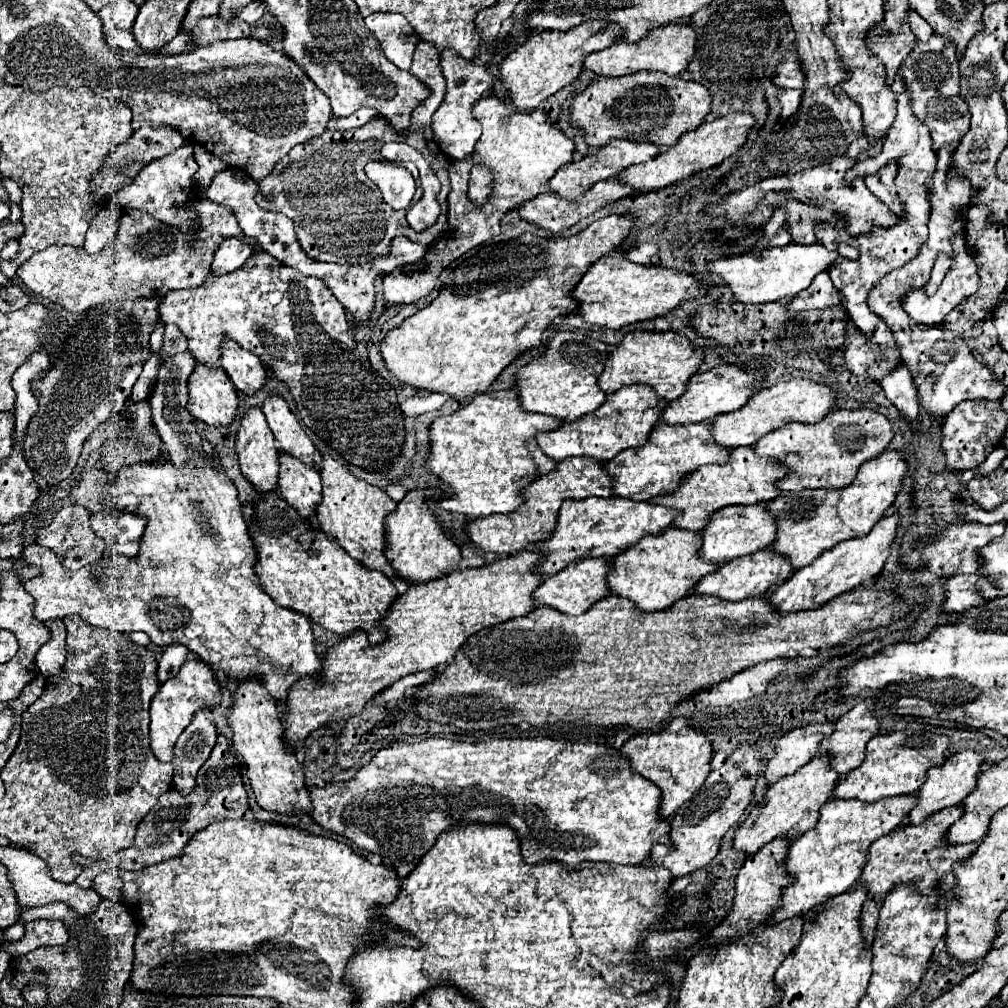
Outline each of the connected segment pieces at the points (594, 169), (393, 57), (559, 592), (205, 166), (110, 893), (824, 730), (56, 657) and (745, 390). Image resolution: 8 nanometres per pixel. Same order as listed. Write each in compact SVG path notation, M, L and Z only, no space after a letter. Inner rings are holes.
M610 140L606 146L598 148L596 152L584 156L582 160L574 160L570 164L564 164L548 182L550 190L554 194L558 194L564 200L574 200L578 196L582 196L586 190L590 190L592 184L600 182L600 180L608 180L618 176L626 166L630 164L640 164L646 162L650 158L654 158L660 152L658 146L654 144L646 144L646 142L632 142L632 140Z
M374 12L366 18L366 26L378 38L386 58L400 70L408 70L419 37L406 18L394 12Z
M586 558L578 562L570 562L564 570L556 572L554 576L548 576L532 594L532 600L538 606L550 606L564 614L582 614L590 604L598 602L602 596L606 596L610 590L606 586L606 572L610 568L610 562L606 558Z
M194 144L194 158L196 158L198 166L200 166L198 172L194 174L194 180L198 180L198 190L204 194L206 192L206 184L210 184L212 176L218 174L224 168L224 164L214 154L206 152L200 144Z
M104 870L102 874L98 874L92 882L92 888L110 900L120 900L122 894L122 880L120 876L112 876L112 870Z
M812 724L786 732L782 736L782 742L774 746L774 756L766 762L766 768L762 772L766 784L776 784L778 780L794 774L800 766L816 758L820 754L820 740L832 730L834 724Z
M50 620L48 628L52 632L52 640L46 642L36 655L36 664L42 676L54 676L62 668L62 664L66 660L64 622L62 620Z
M716 366L708 372L698 372L688 380L686 390L682 392L682 396L674 402L670 402L662 416L660 422L662 424L694 424L694 422L704 422L704 420L712 420L716 414L726 414L726 412L734 412L738 408L742 408L742 404L746 404L746 400L754 394L752 390L758 388L760 382L760 374L756 372L744 372L738 366Z

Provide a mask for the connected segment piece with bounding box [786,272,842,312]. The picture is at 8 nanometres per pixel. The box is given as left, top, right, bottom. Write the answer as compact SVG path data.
M822 272L814 278L814 282L802 290L796 298L792 298L788 304L786 304L786 310L788 312L802 312L808 310L814 310L814 308L834 308L834 306L840 306L840 294L838 290L834 288L828 272Z

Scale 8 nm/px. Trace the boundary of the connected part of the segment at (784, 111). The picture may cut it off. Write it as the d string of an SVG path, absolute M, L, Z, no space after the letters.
M780 88L778 90L778 102L780 102L780 118L786 120L790 118L800 104L802 90L790 90L790 88Z

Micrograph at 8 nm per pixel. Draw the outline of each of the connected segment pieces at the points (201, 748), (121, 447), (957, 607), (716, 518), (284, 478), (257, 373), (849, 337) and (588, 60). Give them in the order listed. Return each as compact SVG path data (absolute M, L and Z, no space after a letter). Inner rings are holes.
M198 710L194 720L180 734L174 746L174 786L178 792L190 792L194 788L196 772L208 760L214 744L216 744L216 726L208 710Z
M132 402L128 404L128 416L132 416L132 434L122 442L106 442L102 450L110 472L136 460L156 460L162 452L162 440L152 424L150 406L146 402Z
M954 574L944 580L944 600L942 600L942 612L962 612L970 606L980 606L986 600L974 592L974 580L978 580L978 574Z
M726 506L716 510L706 528L700 530L702 536L702 548L698 550L698 558L720 564L720 562L728 562L746 554L754 554L766 546L772 544L774 536L776 536L776 524L774 518L760 506Z
M288 452L278 454L278 464L278 490L282 498L286 498L286 502L294 506L302 518L308 520L314 514L318 500L322 498L320 472Z
M224 340L220 348L220 364L226 370L232 384L236 386L236 390L244 394L254 394L264 386L266 368L258 360L258 356L254 356L250 350L240 348L234 340Z
M850 318L844 320L844 326L844 362L852 374L880 382L886 374L900 366L900 346L884 320L878 320L872 336L862 334Z
M686 22L678 24L666 24L660 28L650 30L650 34L634 44L628 42L616 42L610 48L604 48L600 52L594 52L584 58L584 70L594 72L596 76L622 76L622 74L632 74L638 70L660 70L670 76L676 76L686 70L690 58L694 56L694 40L696 34Z

